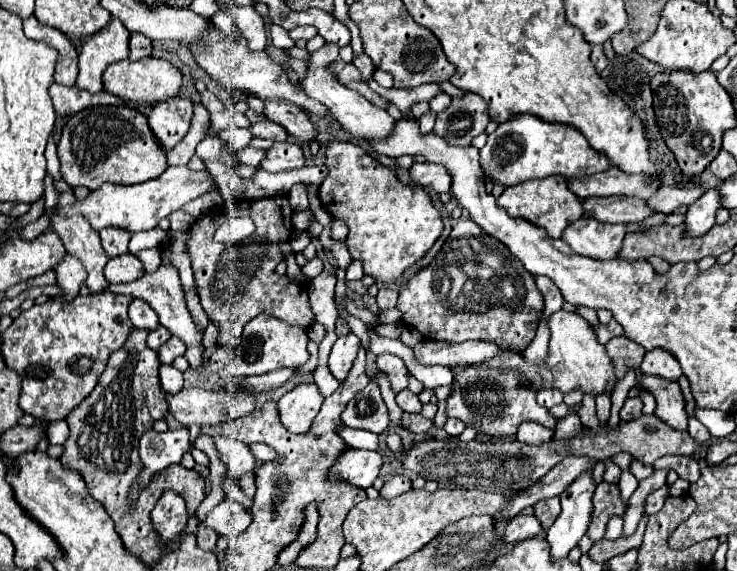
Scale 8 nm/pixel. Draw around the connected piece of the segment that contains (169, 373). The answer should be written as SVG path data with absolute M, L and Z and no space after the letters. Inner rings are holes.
M162 364L162 368L160 368L160 384L162 384L164 392L176 394L182 388L182 384L184 384L184 376L172 364L166 364L166 366Z

